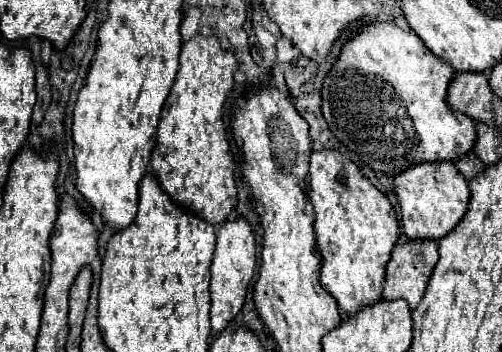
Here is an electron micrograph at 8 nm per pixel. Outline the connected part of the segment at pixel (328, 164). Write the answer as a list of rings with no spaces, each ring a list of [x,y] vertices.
[[[314,149],[310,155],[310,175],[308,175],[308,197],[316,211],[316,241],[318,251],[322,255],[322,269],[320,269],[320,285],[338,301],[338,307],[350,315],[360,307],[372,305],[382,299],[384,287],[384,273],[390,253],[398,241],[398,219],[396,213],[382,191],[378,191],[362,173],[360,169],[336,149]]]

